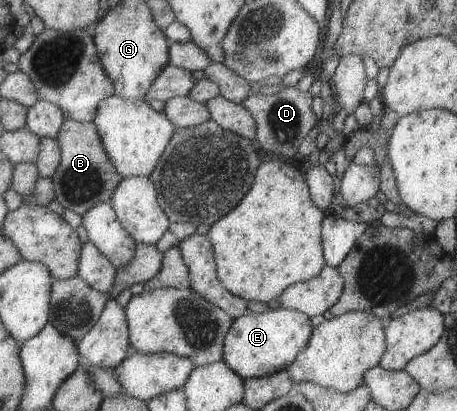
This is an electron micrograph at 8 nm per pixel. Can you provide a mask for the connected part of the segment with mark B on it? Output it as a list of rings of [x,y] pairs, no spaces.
[[[64,119],[55,136],[60,160],[51,176],[55,200],[64,210],[83,215],[99,202],[111,200],[113,190],[122,180],[114,170],[99,141],[94,123],[83,123],[74,119]]]

